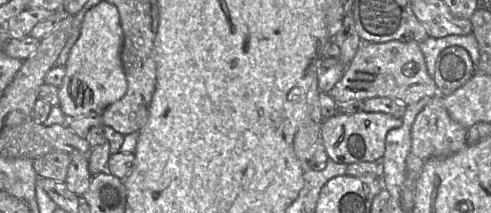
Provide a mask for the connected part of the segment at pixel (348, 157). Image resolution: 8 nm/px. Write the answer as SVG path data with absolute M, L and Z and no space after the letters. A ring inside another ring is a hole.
M384 112L337 113L325 118L321 127L320 141L329 158L338 163L351 164L381 161L385 153L387 133L401 127L402 119Z

